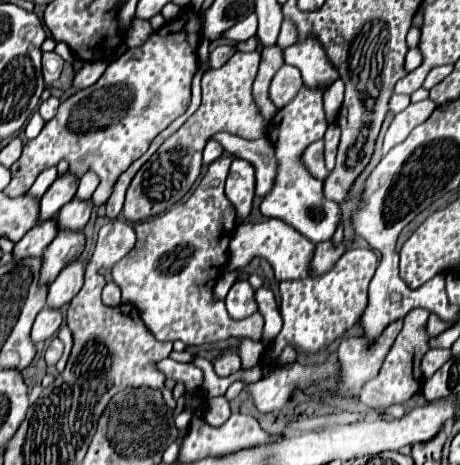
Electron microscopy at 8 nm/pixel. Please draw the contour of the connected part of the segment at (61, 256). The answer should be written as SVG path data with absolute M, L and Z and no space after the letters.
M58 233L54 241L46 247L42 255L42 267L40 267L40 285L46 287L58 273L74 263L84 249L84 233Z

